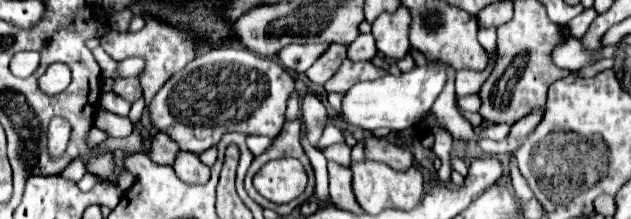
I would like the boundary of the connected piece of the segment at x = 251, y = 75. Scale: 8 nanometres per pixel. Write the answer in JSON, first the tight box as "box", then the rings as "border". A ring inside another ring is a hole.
{"box":[150,48,294,152],"border":[[[212,48],[206,54],[198,54],[162,86],[150,104],[152,124],[158,126],[158,130],[168,132],[186,152],[206,152],[218,144],[224,132],[248,132],[276,138],[282,130],[286,102],[294,92],[294,78],[276,60],[268,60],[256,52],[240,48],[232,50],[228,56],[224,66],[224,48]]]}

